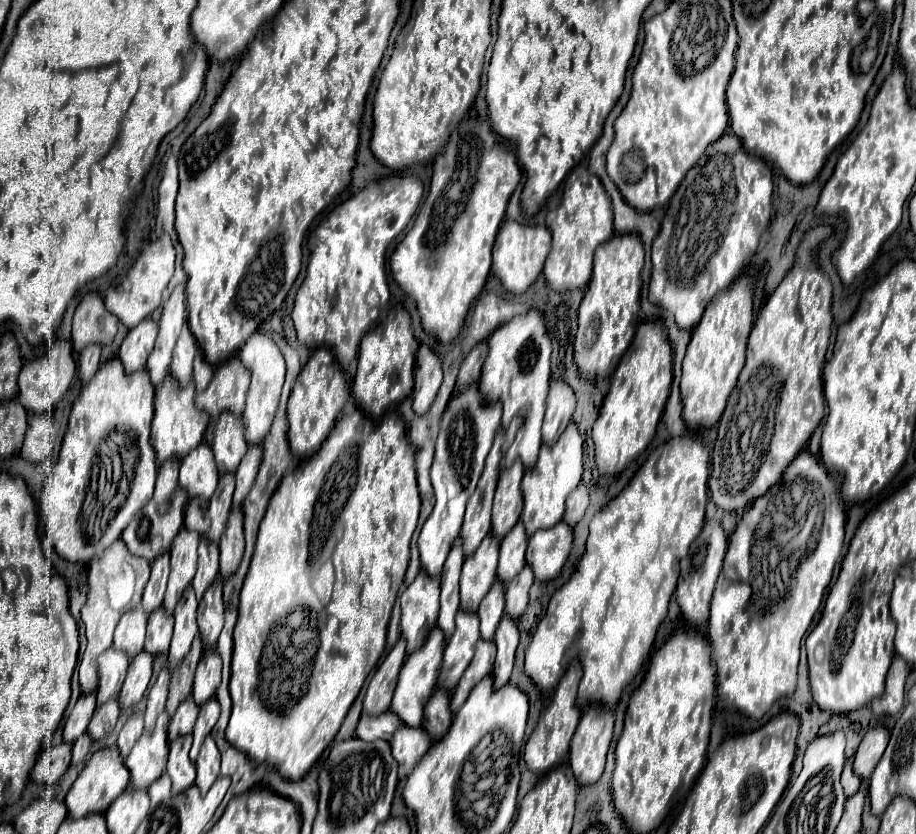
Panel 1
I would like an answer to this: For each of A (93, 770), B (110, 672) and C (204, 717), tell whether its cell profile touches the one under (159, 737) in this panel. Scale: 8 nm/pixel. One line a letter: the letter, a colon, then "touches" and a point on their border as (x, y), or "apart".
A: touches (128, 771)
B: apart
C: apart

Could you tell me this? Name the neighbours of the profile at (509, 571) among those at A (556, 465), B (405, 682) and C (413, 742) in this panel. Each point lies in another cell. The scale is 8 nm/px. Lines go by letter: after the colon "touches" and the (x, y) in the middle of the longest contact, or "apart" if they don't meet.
A: touches (524, 529)
B: apart
C: apart

